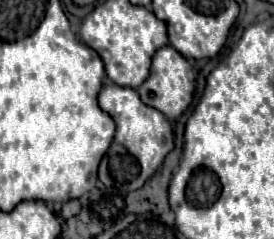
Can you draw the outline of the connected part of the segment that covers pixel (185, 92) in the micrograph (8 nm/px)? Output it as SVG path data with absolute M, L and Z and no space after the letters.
M162 46L154 58L152 58L152 74L150 78L138 88L138 94L142 98L142 102L146 102L148 106L160 110L166 118L176 120L192 102L194 96L194 80L190 78L190 64L188 60L178 54L178 50L174 50L172 46Z

